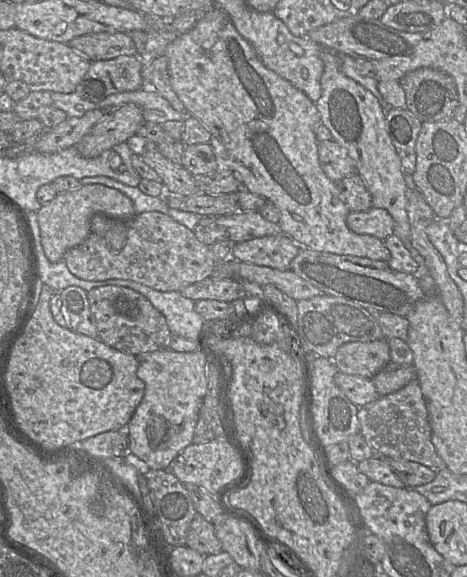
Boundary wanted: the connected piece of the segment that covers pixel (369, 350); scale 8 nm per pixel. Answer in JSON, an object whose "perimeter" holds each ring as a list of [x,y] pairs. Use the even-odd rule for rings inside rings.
{"perimeter":[[[386,339],[369,342],[348,342],[333,356],[338,371],[372,379],[388,362],[390,350]]]}

